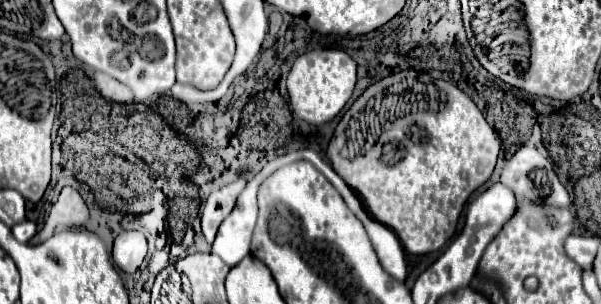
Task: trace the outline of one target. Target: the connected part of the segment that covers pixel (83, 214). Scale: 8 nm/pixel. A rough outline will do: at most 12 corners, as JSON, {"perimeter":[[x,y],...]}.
{"perimeter":[[63,187],[49,217],[81,227],[89,209],[73,187]]}

